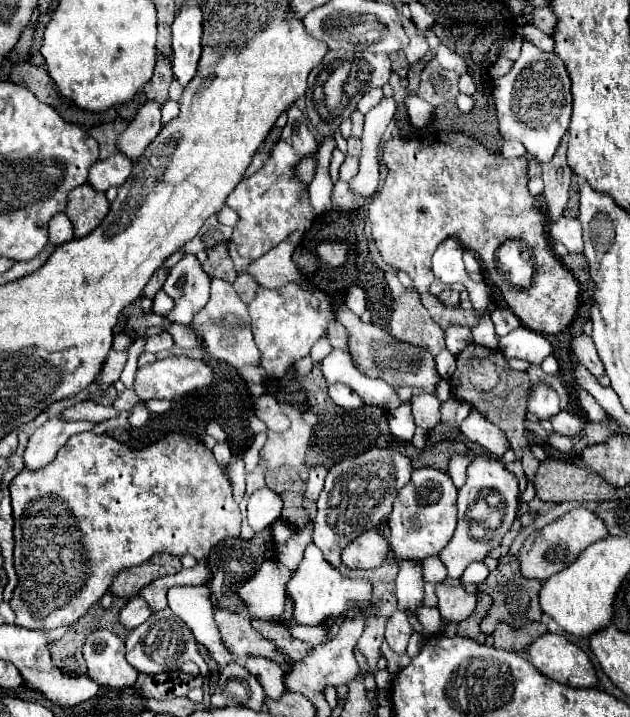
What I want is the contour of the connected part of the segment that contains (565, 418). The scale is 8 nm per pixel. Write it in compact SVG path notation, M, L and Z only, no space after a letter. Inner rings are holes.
M564 409L554 417L550 417L550 423L556 429L556 433L562 433L562 435L578 435L582 429L582 419Z

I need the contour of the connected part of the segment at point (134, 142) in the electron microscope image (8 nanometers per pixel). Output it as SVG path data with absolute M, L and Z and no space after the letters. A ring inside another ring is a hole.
M148 101L130 121L128 129L118 137L118 149L122 149L122 153L134 161L144 153L150 141L154 141L160 129L160 105L156 101Z

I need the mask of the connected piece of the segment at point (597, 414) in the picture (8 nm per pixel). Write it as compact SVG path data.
M578 389L578 391L576 391L576 397L578 397L582 409L586 411L588 419L592 419L592 421L602 421L602 419L606 417L606 411L594 401L592 395L588 395L584 389Z

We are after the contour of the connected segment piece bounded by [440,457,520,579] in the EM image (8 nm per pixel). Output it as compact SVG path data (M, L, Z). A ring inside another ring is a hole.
M474 457L472 465L468 467L468 481L458 489L458 527L450 543L440 551L440 559L446 565L448 577L460 579L470 563L486 559L488 551L500 545L500 539L516 519L518 493L516 475L510 473L500 459Z

